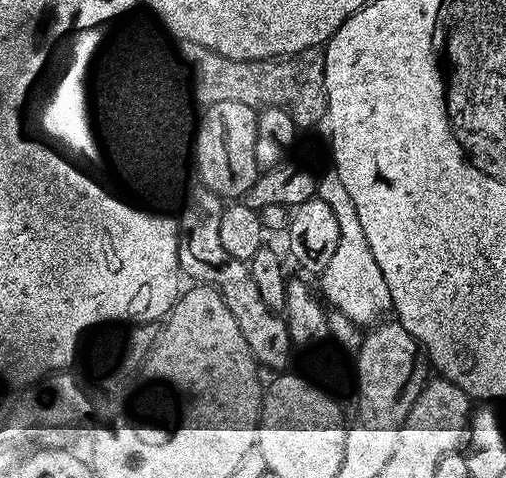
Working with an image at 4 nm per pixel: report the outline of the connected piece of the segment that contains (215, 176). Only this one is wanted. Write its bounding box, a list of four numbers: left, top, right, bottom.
[193,103,259,199]

